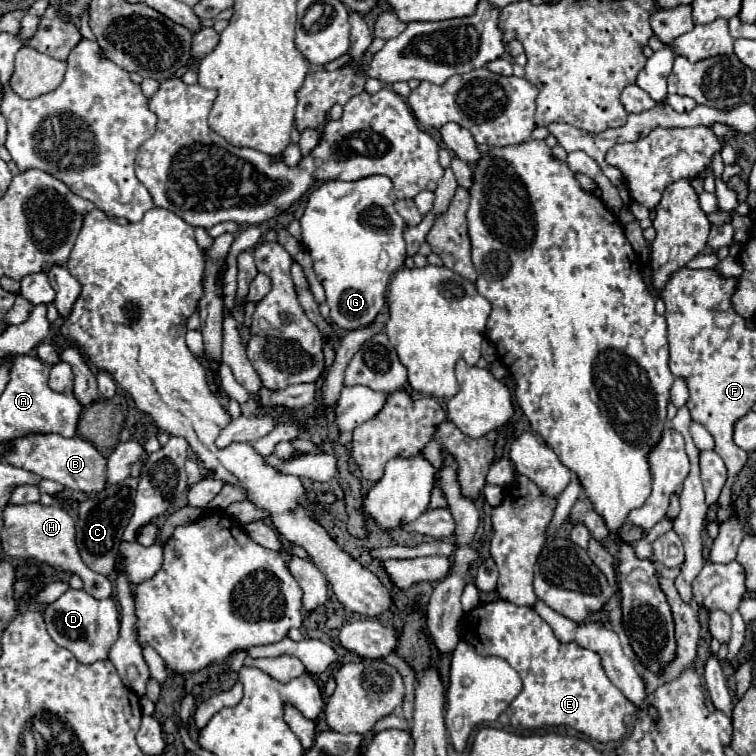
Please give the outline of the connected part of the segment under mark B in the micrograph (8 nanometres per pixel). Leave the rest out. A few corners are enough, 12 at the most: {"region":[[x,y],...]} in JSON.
{"region":[[28,433],[8,441],[2,461],[96,493],[106,457],[80,437]]}

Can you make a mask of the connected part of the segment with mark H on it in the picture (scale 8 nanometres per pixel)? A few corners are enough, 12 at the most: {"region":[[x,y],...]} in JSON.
{"region":[[62,505],[4,509],[2,549],[82,577],[96,599],[108,577],[80,559],[74,519]]}

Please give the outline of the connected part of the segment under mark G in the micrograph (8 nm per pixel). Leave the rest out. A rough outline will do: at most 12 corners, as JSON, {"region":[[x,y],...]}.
{"region":[[384,175],[312,189],[302,245],[330,319],[366,327],[404,265]]}

